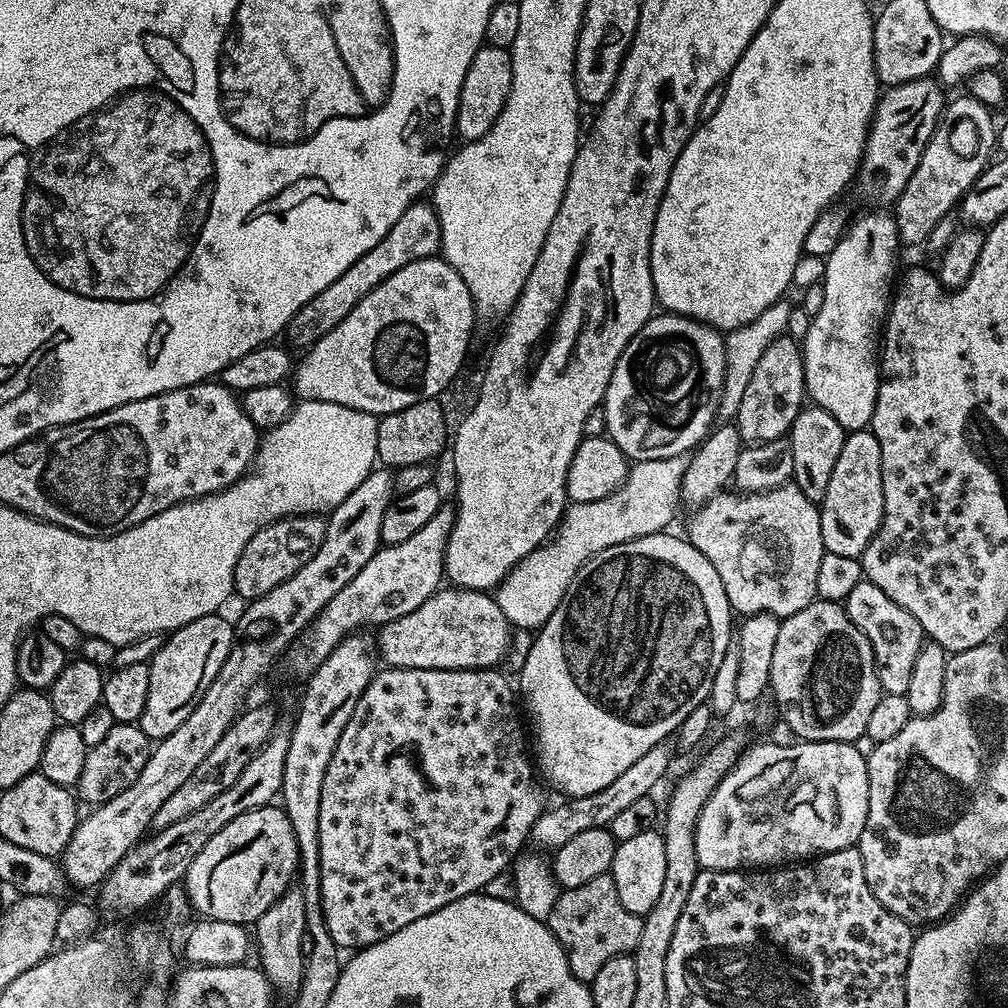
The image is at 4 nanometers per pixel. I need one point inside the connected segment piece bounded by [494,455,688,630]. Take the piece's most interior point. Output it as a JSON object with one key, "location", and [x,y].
{"location":[644,504]}

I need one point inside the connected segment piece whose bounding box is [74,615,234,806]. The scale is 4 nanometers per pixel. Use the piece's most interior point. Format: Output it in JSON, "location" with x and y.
{"location":[181,670]}

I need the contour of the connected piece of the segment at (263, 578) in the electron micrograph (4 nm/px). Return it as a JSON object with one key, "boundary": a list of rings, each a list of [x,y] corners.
{"boundary":[[[320,514],[285,516],[283,520],[267,524],[254,534],[254,538],[250,538],[250,542],[246,542],[246,550],[242,550],[238,566],[234,566],[233,589],[247,602],[274,590],[274,586],[286,582],[286,578],[290,578],[316,553],[325,534],[326,520]]]}

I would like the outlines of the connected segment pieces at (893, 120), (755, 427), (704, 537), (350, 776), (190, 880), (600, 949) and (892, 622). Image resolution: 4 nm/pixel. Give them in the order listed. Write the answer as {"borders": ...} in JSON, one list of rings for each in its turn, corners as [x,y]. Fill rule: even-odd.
{"borders":[[[[932,78],[893,84],[881,95],[880,101],[876,104],[876,113],[872,115],[872,125],[868,128],[868,141],[864,144],[864,157],[860,160],[858,173],[860,192],[866,199],[891,205],[899,198],[935,132],[936,124],[946,105],[944,95],[946,95],[945,89]]],[[[781,334],[766,346],[762,358],[758,358],[758,366],[754,366],[754,374],[746,385],[746,394],[742,394],[742,403],[734,417],[734,423],[741,441],[745,445],[761,444],[771,440],[782,440],[792,430],[794,418],[798,418],[801,408],[806,404],[804,391],[804,354],[801,345],[787,334]]],[[[795,482],[783,484],[769,492],[746,492],[741,494],[736,490],[725,490],[719,492],[716,496],[708,497],[693,512],[696,513],[688,520],[686,539],[707,558],[710,566],[714,566],[714,570],[718,570],[718,578],[722,578],[722,586],[726,586],[726,598],[730,602],[733,613],[745,617],[753,616],[759,612],[769,612],[771,616],[783,618],[790,614],[798,614],[798,610],[802,610],[806,605],[817,599],[818,566],[825,554],[824,543],[822,542],[822,526],[820,525],[820,509],[817,501],[806,498],[806,494],[802,494],[802,490]]],[[[388,666],[377,671],[362,698],[358,698],[358,706],[354,706],[354,714],[350,714],[350,722],[346,722],[346,730],[342,730],[342,738],[338,738],[338,746],[334,746],[334,758],[330,758],[330,766],[326,766],[322,802],[318,806],[321,908],[326,930],[337,947],[340,950],[359,950],[370,946],[402,930],[402,926],[410,926],[410,922],[418,922],[418,918],[426,918],[426,914],[434,914],[434,910],[442,910],[442,906],[458,898],[487,889],[494,877],[505,875],[523,849],[520,847],[529,843],[534,822],[546,810],[544,796],[535,779],[534,764],[526,747],[526,724],[518,707],[518,696],[500,670],[418,670]]],[[[265,806],[238,814],[234,822],[226,822],[226,826],[222,826],[222,830],[218,830],[218,834],[214,834],[190,862],[182,879],[182,887],[187,893],[188,903],[196,912],[200,911],[201,917],[252,926],[287,891],[297,875],[299,864],[298,842],[290,826],[290,818],[283,807]]],[[[611,875],[590,878],[583,886],[563,889],[546,923],[563,946],[570,970],[585,982],[591,982],[610,958],[635,952],[638,938],[642,938],[642,919],[622,906]]],[[[862,579],[854,590],[842,601],[850,622],[866,634],[866,638],[872,647],[874,662],[876,663],[876,673],[881,689],[889,696],[904,696],[910,684],[910,670],[914,668],[914,658],[918,658],[918,650],[926,643],[926,637],[918,618],[910,614],[907,610],[902,610],[898,602],[892,599],[874,582]]]]}

